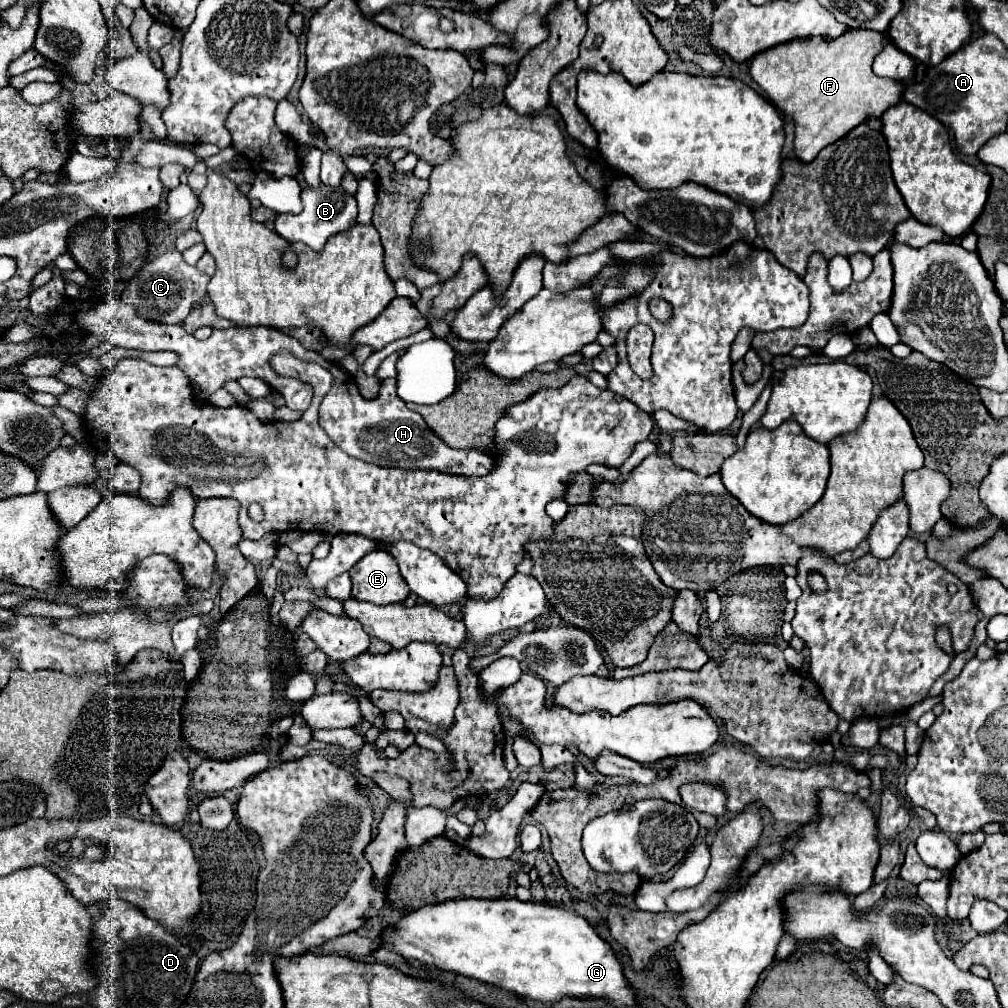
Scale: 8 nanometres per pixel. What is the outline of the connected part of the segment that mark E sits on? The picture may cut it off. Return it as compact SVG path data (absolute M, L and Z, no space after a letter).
M374 550L360 558L348 574L352 578L352 596L358 600L384 606L404 602L410 594L404 578L400 578L396 560L384 550Z

